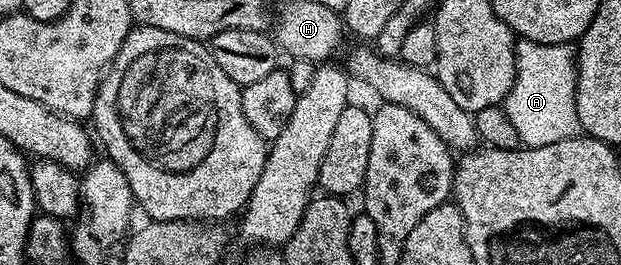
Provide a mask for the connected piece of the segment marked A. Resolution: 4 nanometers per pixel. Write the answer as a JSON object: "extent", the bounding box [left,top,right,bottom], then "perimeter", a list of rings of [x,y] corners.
{"extent":[502,39,581,148],"perimeter":[[[517,39],[516,77],[502,107],[525,148],[550,146],[581,135],[576,105],[576,52],[567,44]]]}

